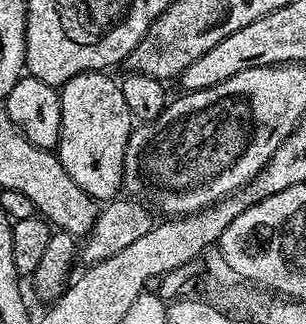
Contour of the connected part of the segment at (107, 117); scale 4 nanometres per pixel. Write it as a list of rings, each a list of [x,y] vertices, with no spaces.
[[[105,71],[80,73],[59,89],[61,134],[55,152],[67,175],[71,175],[82,191],[97,203],[108,203],[120,194],[117,192],[122,192],[125,152],[135,121],[127,107],[127,99],[123,99],[120,84],[112,81],[109,75]]]

